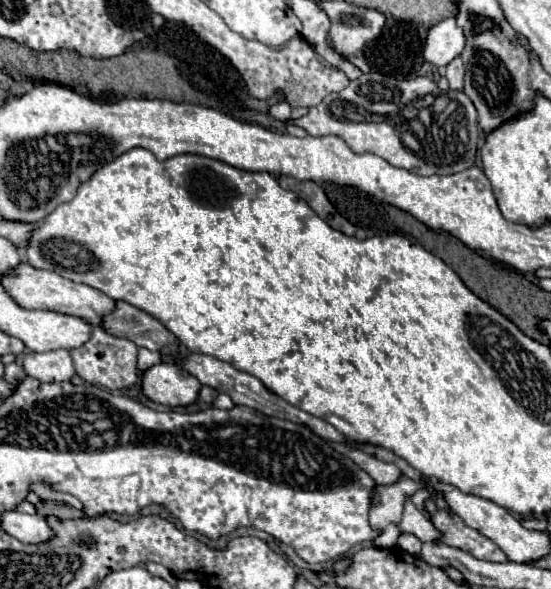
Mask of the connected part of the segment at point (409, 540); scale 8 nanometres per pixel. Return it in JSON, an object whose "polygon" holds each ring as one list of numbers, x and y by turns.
{"polygon":[[401,534,401,536,399,536,397,546,399,546,401,550,405,550,405,552,413,554,415,558,421,554,421,552,415,552,415,536,413,536,413,534]]}

